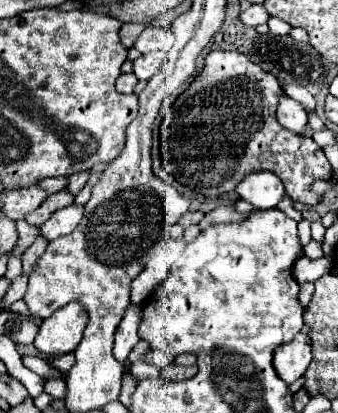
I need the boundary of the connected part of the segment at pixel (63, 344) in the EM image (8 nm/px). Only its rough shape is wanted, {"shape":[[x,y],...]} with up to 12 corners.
{"shape":[[71,302],[41,322],[33,344],[47,358],[81,342],[89,314]]}

